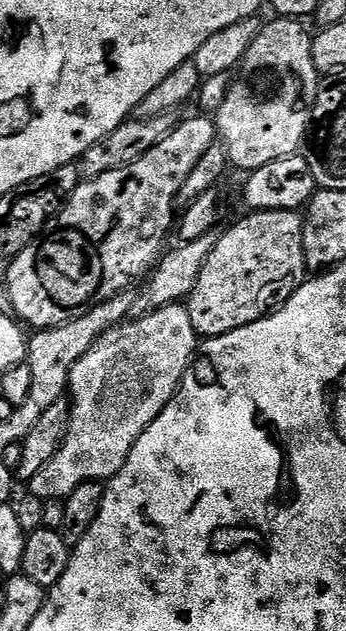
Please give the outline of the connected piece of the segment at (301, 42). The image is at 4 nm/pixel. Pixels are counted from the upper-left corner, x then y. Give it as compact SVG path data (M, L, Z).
M279 16L273 17L273 22L265 21L261 25L258 36L250 48L246 52L246 56L240 61L238 73L231 79L231 86L225 94L225 99L222 104L217 107L214 113L214 121L216 124L216 132L219 141L224 147L224 153L233 167L237 166L238 169L244 170L243 172L251 172L262 168L266 164L270 164L274 160L282 160L288 158L294 153L297 153L303 147L308 136L308 121L312 118L312 106L316 102L316 89L320 87L321 75L318 73L316 65L314 64L314 56L312 55L312 40L313 35L308 34L308 30L304 27L303 21L295 18L282 18Z

